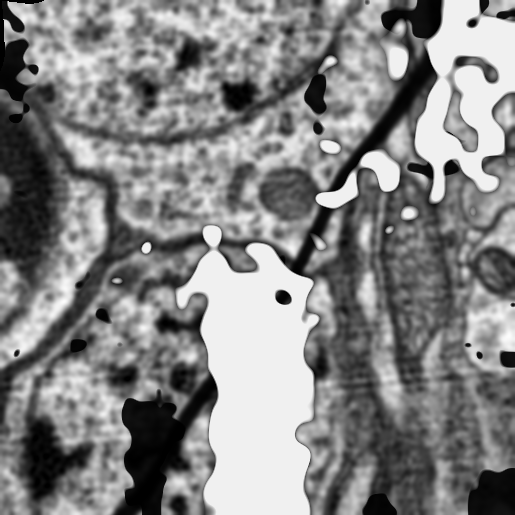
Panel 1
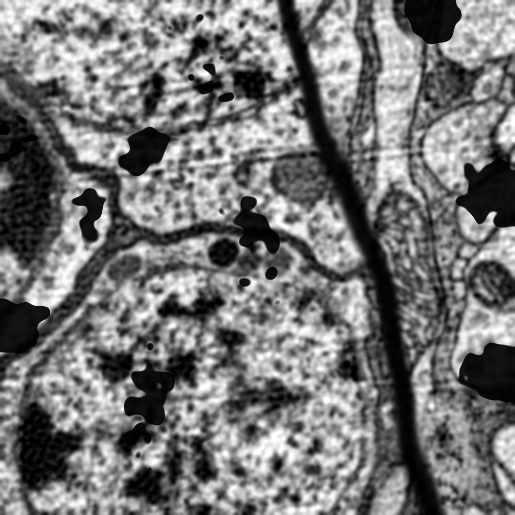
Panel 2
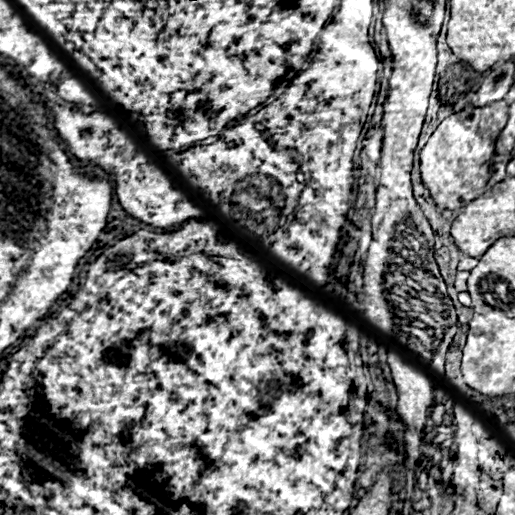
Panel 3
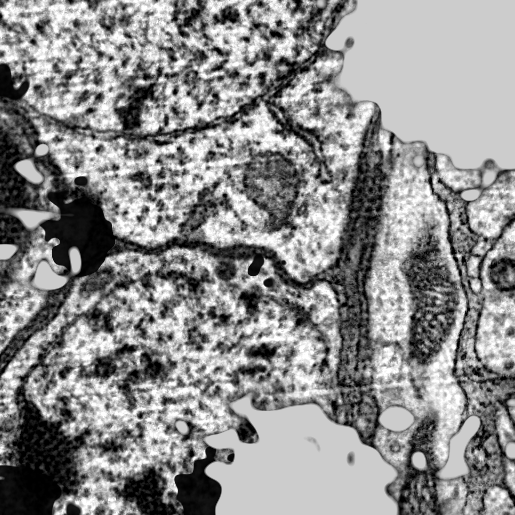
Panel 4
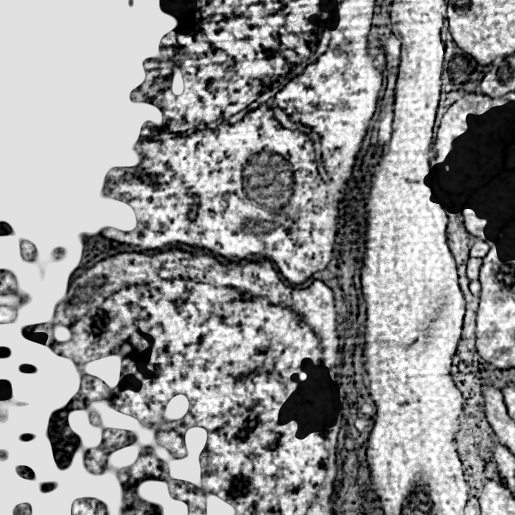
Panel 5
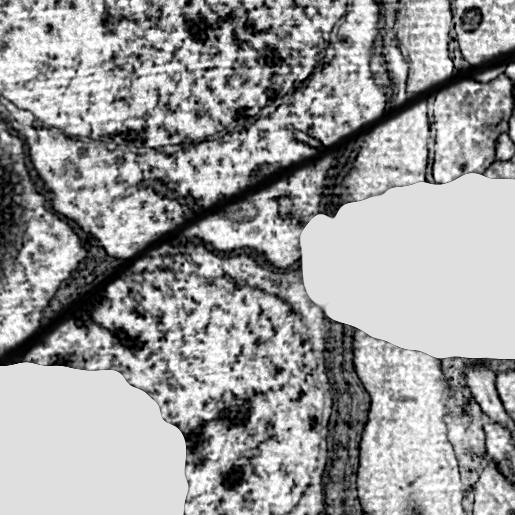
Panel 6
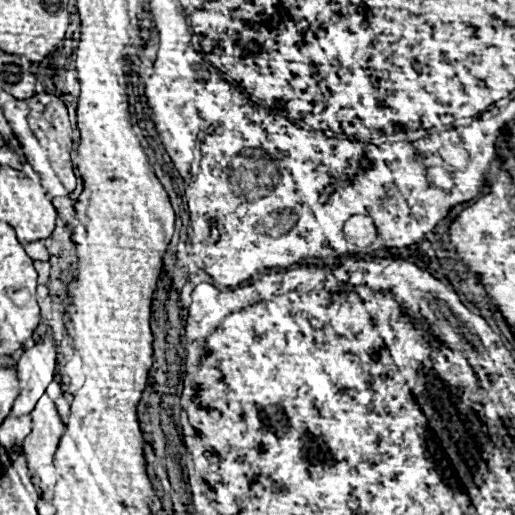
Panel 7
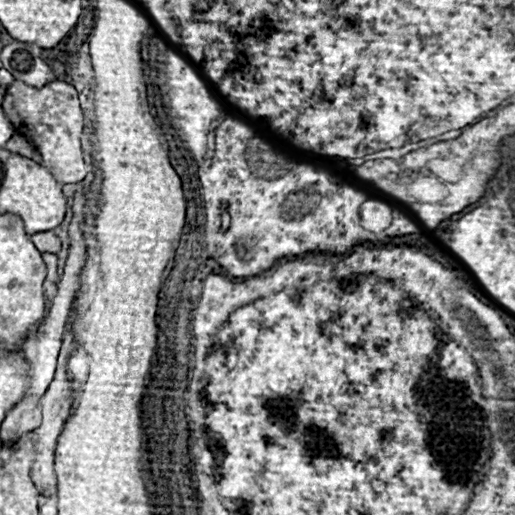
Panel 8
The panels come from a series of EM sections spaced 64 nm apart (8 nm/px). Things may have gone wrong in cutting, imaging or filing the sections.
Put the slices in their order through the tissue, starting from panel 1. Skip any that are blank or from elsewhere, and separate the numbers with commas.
1, 2, 3, 4, 5, 6, 7, 8

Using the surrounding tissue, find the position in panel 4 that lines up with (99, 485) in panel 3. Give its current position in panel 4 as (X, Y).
(91, 494)

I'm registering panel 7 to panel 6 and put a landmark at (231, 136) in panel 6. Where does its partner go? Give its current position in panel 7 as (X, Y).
(289, 125)

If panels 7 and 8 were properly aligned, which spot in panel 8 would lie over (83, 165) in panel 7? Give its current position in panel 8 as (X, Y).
(94, 152)

